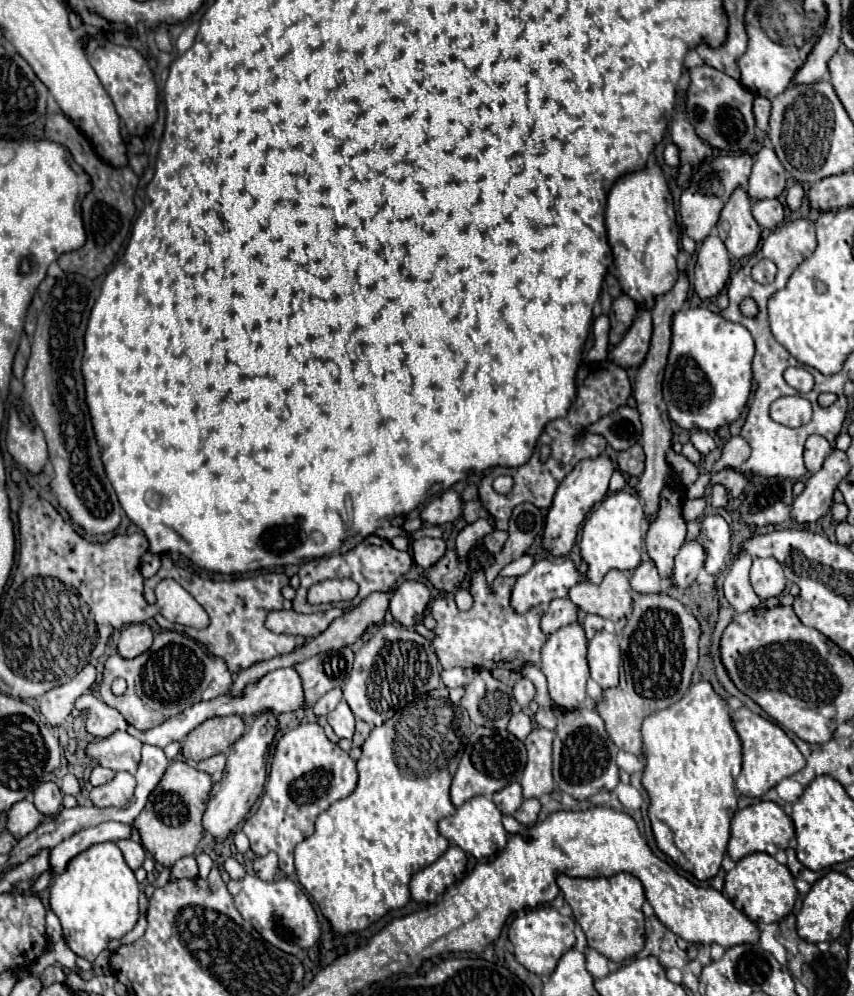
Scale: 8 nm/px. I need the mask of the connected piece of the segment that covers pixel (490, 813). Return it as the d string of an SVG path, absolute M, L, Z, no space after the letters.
M476 796L468 802L464 802L456 810L454 816L440 820L438 828L440 828L440 834L444 838L448 838L452 844L460 846L464 852L472 854L474 858L492 858L496 854L500 854L508 842L508 834L502 826L502 814L496 808L496 804L486 796Z

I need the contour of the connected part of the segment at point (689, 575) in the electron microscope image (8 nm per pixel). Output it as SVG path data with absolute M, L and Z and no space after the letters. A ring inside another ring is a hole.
M698 540L686 542L676 556L672 584L678 588L688 588L696 580L700 568L704 566L704 560L706 560L706 546Z

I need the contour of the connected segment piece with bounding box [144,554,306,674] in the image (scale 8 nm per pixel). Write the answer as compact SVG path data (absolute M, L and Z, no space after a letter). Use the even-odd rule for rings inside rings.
M164 554L160 572L144 582L144 598L146 598L148 604L156 602L154 588L164 578L176 580L184 590L188 590L196 598L196 602L208 612L210 626L196 632L194 628L172 624L162 614L156 614L154 620L158 622L158 626L164 628L164 630L182 632L182 634L198 640L200 644L204 644L208 648L208 652L212 656L224 658L232 674L238 674L240 670L246 670L256 662L270 660L270 658L280 656L280 654L288 654L288 652L292 652L294 648L298 648L298 646L302 646L306 642L302 636L274 634L264 626L264 620L266 620L270 610L286 610L286 608L290 608L290 602L284 600L282 594L280 594L282 586L286 586L286 574L268 572L268 574L258 574L258 576L252 576L252 578L234 578L234 580L216 582L216 580L204 580L204 578L200 578L200 576L196 576L196 574L184 570L184 568L174 566L170 556Z

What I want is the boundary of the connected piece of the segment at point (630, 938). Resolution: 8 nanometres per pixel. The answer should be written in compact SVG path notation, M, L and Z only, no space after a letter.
M626 872L610 878L572 878L558 876L558 886L570 904L574 918L586 934L588 946L612 962L624 962L644 948L644 888L642 882Z

